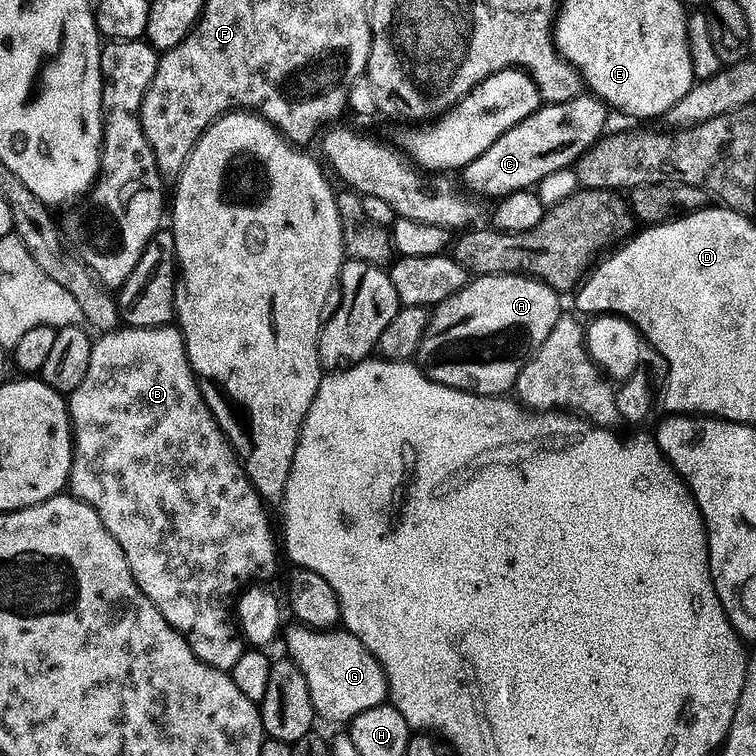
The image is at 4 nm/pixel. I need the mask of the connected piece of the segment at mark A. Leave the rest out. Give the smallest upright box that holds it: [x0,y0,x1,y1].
[418,276,562,397]

